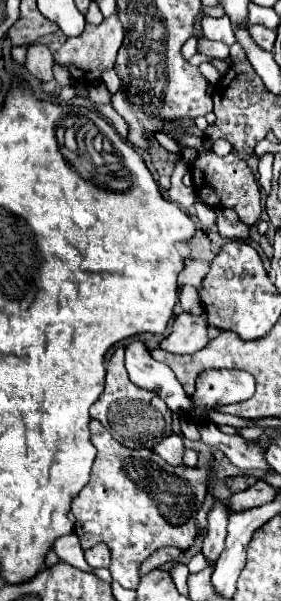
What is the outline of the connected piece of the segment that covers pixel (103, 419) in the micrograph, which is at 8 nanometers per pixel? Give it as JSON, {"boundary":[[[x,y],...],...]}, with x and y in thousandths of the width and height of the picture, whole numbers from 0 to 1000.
{"boundary":[[[416,579],[395,592],[395,599],[381,602],[381,626],[374,626],[374,646],[352,659],[352,666],[324,676],[324,696],[345,696],[381,715],[388,722],[445,739],[452,745],[544,745],[552,739],[566,739],[587,725],[601,725],[609,715],[609,686],[587,676],[587,669],[573,662],[559,662],[544,652],[488,646],[445,616],[438,606],[438,589],[445,579]]]}

